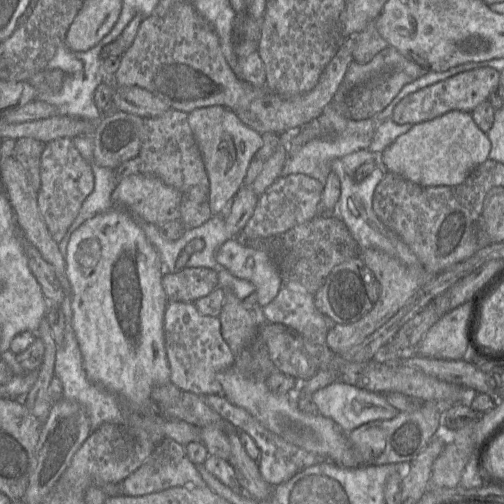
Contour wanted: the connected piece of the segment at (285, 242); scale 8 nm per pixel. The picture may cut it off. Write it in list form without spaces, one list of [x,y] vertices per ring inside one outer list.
[[[332,214],[318,215],[276,236],[241,242],[247,247],[267,253],[275,264],[283,284],[296,282],[312,295],[322,287],[335,266],[358,258],[362,250],[342,220]]]

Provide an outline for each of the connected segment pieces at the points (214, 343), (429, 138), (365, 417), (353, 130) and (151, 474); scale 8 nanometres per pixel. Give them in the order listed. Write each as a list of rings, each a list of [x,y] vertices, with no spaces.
[[[169,301],[164,314],[164,336],[170,383],[197,395],[222,395],[216,375],[232,367],[236,356],[222,337],[219,318],[201,315],[194,303]]]
[[[453,110],[414,124],[378,155],[378,162],[386,172],[423,187],[457,186],[489,159],[490,150],[487,134],[477,126],[471,113]]]
[[[335,381],[317,390],[311,395],[311,398],[316,404],[319,414],[334,420],[346,433],[368,422],[390,420],[399,413],[387,402],[385,394],[370,392],[341,381]]]
[[[332,103],[325,107],[322,115],[325,115],[330,120],[331,133],[320,138],[312,139],[296,151],[293,151],[287,158],[280,177],[291,174],[304,174],[318,180],[324,185],[330,174],[331,163],[335,159],[369,147],[375,127],[378,124],[373,119],[347,119],[335,109]]]
[[[169,438],[160,440],[149,458],[120,483],[121,495],[126,496],[141,496],[176,486],[207,485],[195,465],[188,459],[185,446]]]

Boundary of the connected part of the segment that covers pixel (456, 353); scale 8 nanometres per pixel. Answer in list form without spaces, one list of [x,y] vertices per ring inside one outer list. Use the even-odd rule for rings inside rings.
[[[476,295],[440,318],[415,346],[416,355],[440,360],[466,358],[472,348],[472,330],[478,316],[479,302]]]

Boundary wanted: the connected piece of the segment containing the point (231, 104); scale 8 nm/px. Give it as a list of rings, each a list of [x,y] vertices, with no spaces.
[[[180,2],[175,4],[164,16],[150,15],[146,18],[143,18],[132,45],[121,55],[121,62],[118,70],[114,73],[113,76],[107,76],[104,82],[108,82],[113,86],[113,92],[114,88],[117,86],[138,86],[144,88],[165,102],[170,107],[170,109],[175,109],[186,113],[190,113],[197,108],[215,105],[224,106],[233,111],[237,111],[239,109],[248,107],[254,100],[270,93],[266,86],[262,88],[255,87],[235,75],[221,50],[219,38],[213,26],[189,2]]]

